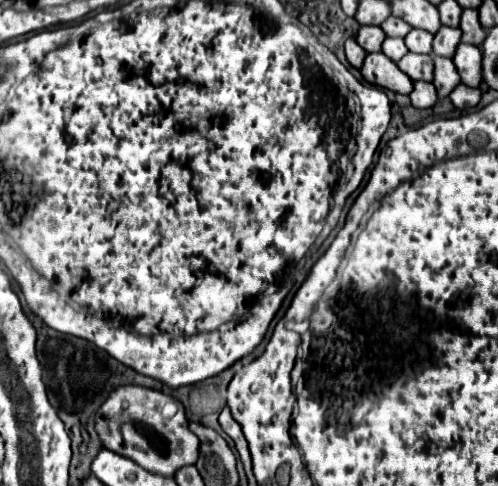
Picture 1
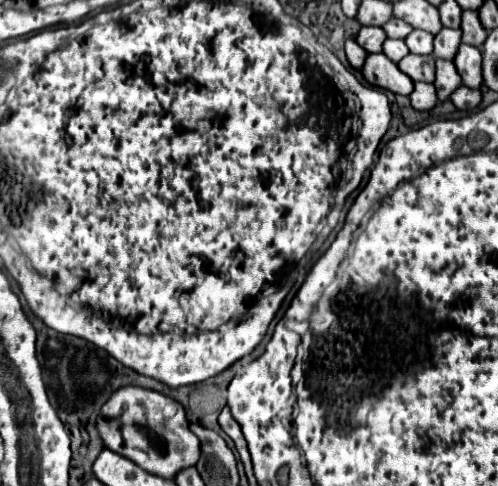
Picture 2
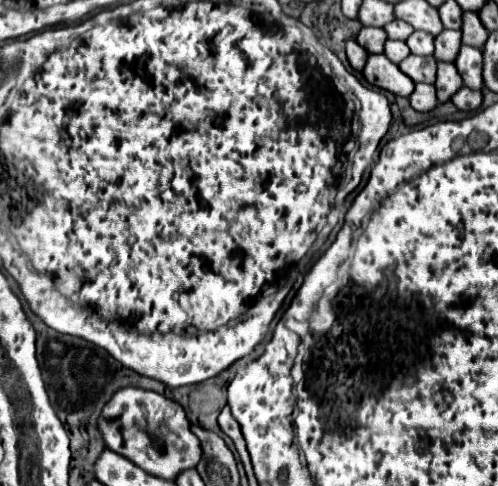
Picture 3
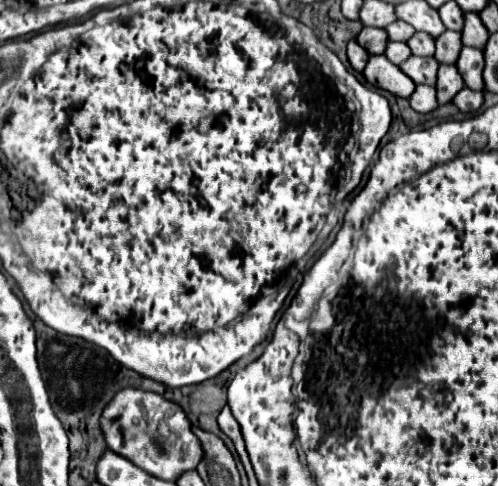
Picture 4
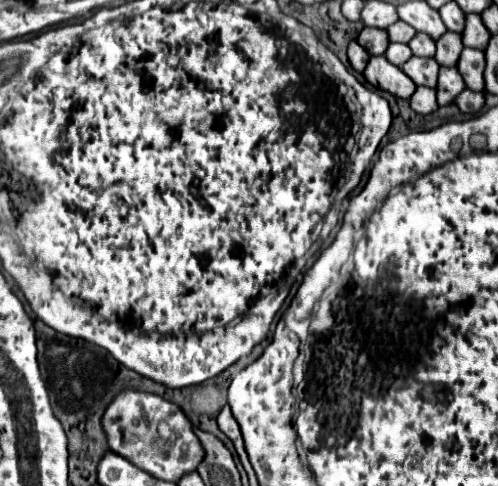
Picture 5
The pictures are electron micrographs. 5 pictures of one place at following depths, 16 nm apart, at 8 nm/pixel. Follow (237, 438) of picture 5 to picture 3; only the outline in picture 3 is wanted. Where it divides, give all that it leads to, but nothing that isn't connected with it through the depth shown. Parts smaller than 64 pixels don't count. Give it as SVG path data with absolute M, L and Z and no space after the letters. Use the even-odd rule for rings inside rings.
M228 406L220 412L220 416L218 416L218 424L220 424L222 432L226 432L226 434L232 438L232 442L234 442L234 446L236 446L236 450L238 450L238 454L240 454L242 462L244 462L244 464L248 464L246 440L244 440L242 432L240 432L240 424L232 418L232 414L230 414L230 408L228 408Z

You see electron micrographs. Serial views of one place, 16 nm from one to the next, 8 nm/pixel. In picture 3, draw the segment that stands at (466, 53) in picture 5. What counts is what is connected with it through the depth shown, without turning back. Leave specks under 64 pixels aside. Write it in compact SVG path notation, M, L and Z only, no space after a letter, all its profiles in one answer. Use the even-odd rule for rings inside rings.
M462 44L454 64L468 88L472 90L482 88L482 52L478 48Z

